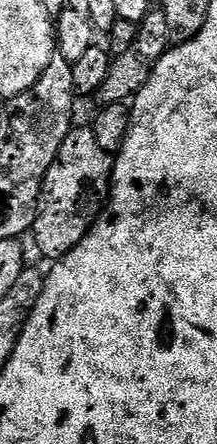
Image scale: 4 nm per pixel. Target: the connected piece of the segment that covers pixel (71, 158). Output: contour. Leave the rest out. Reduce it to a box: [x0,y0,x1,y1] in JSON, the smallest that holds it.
[33,128,114,238]

